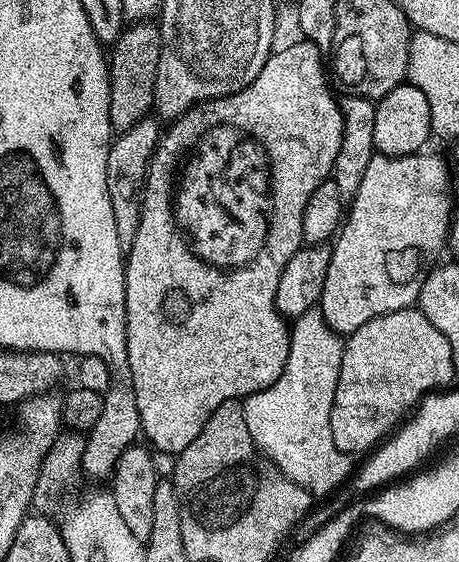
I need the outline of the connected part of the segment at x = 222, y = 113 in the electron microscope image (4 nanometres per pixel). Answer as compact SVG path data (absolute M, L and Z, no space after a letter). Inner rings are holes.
M305 38L298 40L281 52L273 51L252 85L229 96L202 101L171 121L163 129L152 156L153 162L160 164L164 148L184 152L196 140L228 140L228 144L208 144L208 148L244 148L242 159L248 164L252 208L260 208L264 224L276 224L276 248L284 256L296 253L292 244L304 244L302 214L306 202L320 183L331 177L343 132L337 97L328 93L329 77L325 57L320 57L322 49ZM264 212L268 212L265 220Z

